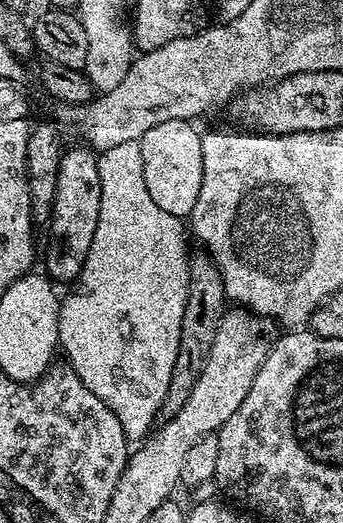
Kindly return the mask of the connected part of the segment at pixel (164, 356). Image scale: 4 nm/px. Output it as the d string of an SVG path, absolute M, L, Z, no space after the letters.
M119 144L100 152L97 164L101 186L99 225L83 269L75 280L74 291L61 299L57 342L79 381L119 417L126 439L141 441L150 434L153 418L158 418L163 397L167 397L167 384L171 382L171 369L175 369L179 329L187 305L191 255L185 252L187 231L182 220L166 213L155 197L147 193L145 162L136 148Z

